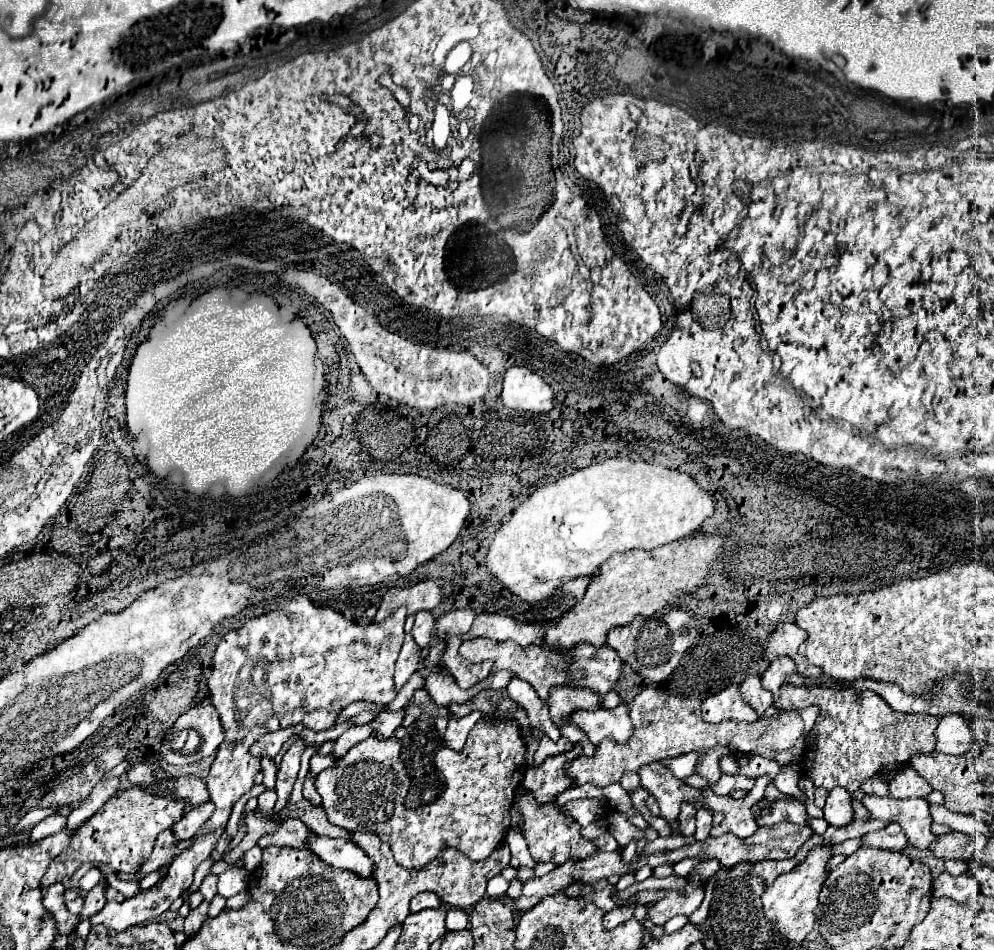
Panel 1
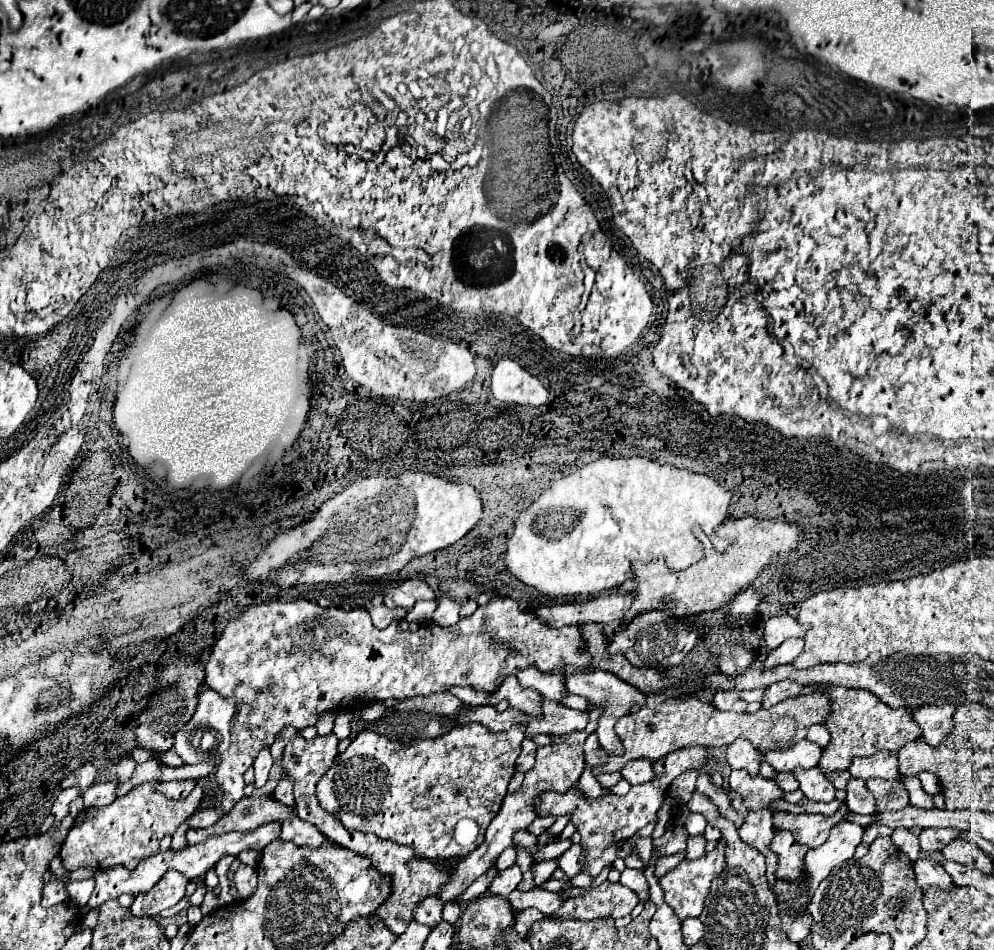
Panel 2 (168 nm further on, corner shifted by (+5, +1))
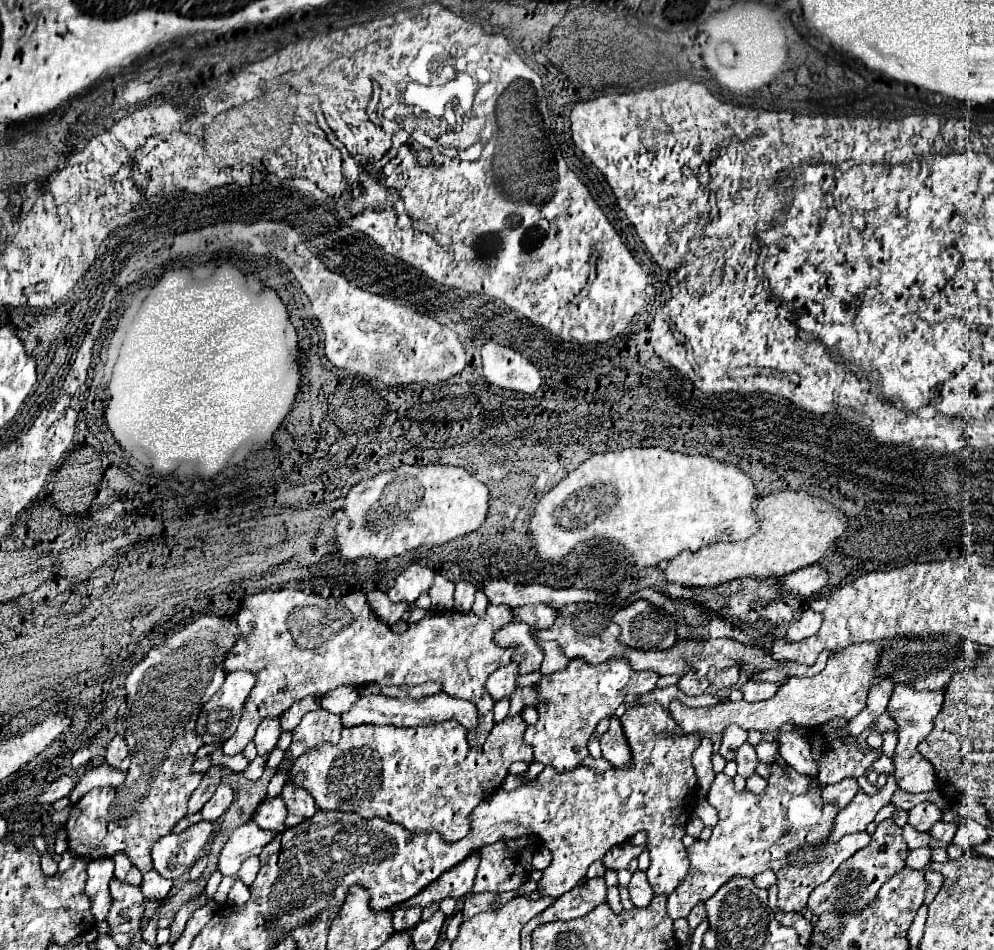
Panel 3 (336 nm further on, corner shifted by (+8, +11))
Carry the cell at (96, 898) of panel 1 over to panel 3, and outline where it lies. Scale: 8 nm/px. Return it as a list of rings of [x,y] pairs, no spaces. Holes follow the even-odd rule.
[[[197,822],[179,834],[167,834],[151,848],[153,868],[165,876],[177,880],[199,858],[201,850],[209,846],[213,838],[213,826],[209,822]]]

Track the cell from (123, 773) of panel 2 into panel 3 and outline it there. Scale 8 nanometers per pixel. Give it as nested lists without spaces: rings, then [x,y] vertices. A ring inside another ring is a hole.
[[[115,736],[115,738],[109,742],[109,746],[107,746],[105,760],[107,760],[113,768],[117,768],[117,766],[125,760],[125,756],[127,756],[127,754],[129,754],[129,750],[127,750],[125,740],[123,740],[121,736]]]

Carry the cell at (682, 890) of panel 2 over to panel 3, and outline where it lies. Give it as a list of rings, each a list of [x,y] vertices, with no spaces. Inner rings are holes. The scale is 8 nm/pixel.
[[[773,764],[767,790],[761,796],[755,796],[747,790],[733,792],[733,780],[723,772],[715,774],[707,800],[717,808],[719,822],[707,842],[693,842],[687,848],[691,862],[689,872],[685,880],[669,894],[669,916],[673,920],[685,918],[695,904],[711,898],[731,876],[753,878],[765,870],[773,870],[777,876],[781,910],[801,912],[807,906],[811,890],[829,880],[843,860],[851,858],[871,840],[867,832],[857,832],[843,836],[835,844],[825,844],[837,810],[833,804],[823,804],[819,790],[807,790],[809,780],[811,778],[801,776],[793,768],[789,768],[785,774],[777,764]]]

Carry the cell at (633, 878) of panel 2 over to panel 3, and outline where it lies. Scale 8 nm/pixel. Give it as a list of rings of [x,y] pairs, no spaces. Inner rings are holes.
[[[635,870],[635,872],[633,872],[627,890],[629,890],[631,902],[633,902],[637,908],[647,906],[647,904],[651,902],[651,898],[653,898],[653,890],[651,890],[651,886],[649,886],[647,876],[645,876],[643,870]]]

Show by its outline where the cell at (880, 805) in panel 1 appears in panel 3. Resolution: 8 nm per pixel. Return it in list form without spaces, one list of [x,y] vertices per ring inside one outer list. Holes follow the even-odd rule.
[[[831,720],[809,732],[811,752],[819,764],[817,780],[821,784],[837,784],[843,778],[859,778],[879,758],[875,750],[869,750],[867,754],[861,752],[855,740],[843,744],[837,738],[833,738],[833,730],[837,726],[843,726],[845,722],[847,720]]]

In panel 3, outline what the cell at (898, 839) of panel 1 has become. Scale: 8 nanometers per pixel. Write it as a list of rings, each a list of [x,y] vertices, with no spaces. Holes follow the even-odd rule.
[[[905,824],[905,826],[903,826],[903,840],[907,842],[907,848],[913,850],[913,848],[929,846],[931,836],[929,836],[927,832],[917,832],[911,824]]]

